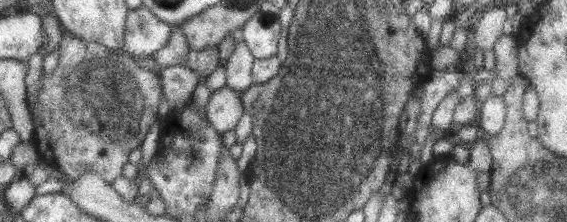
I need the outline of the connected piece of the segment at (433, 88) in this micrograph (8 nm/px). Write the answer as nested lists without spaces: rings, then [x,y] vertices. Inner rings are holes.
[[[451,67],[433,69],[423,84],[425,89],[423,89],[423,97],[421,97],[421,114],[419,114],[418,125],[430,125],[432,113],[443,98],[458,89],[462,75],[460,71]]]

